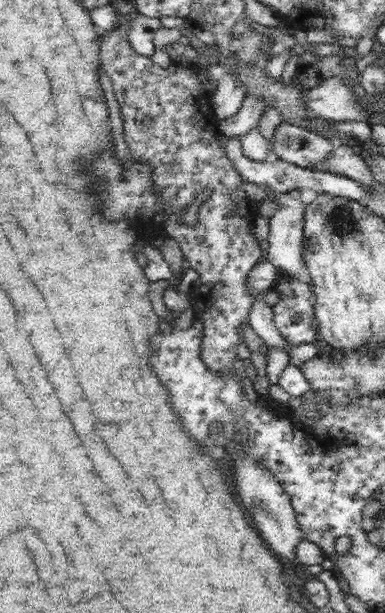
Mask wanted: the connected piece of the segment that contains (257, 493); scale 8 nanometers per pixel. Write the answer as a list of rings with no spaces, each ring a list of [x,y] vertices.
[[[245,461],[240,463],[240,473],[237,475],[237,488],[241,503],[247,511],[247,515],[253,519],[257,525],[261,537],[269,543],[269,547],[275,551],[277,557],[283,557],[287,561],[297,562],[297,547],[305,540],[299,522],[290,502],[290,496],[286,495],[279,483],[271,479],[269,473],[263,471],[261,467],[255,467],[253,462]]]

